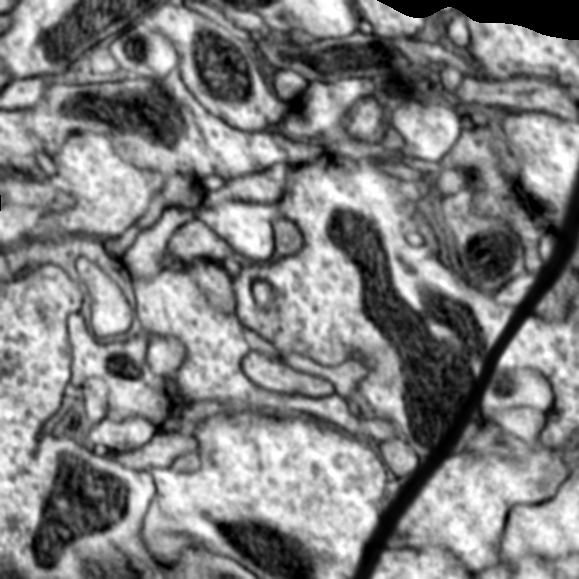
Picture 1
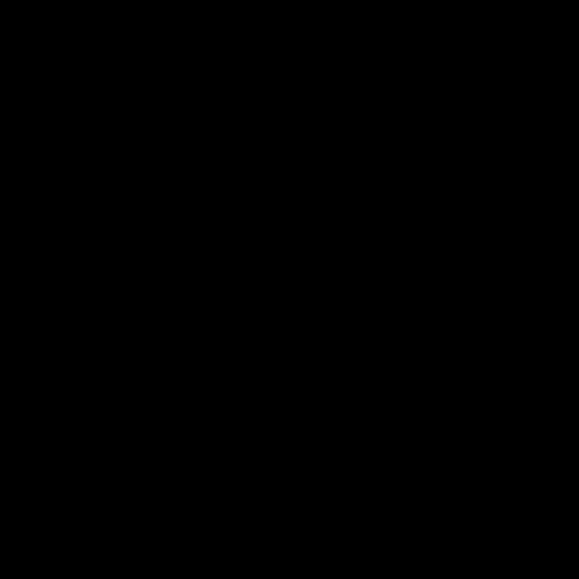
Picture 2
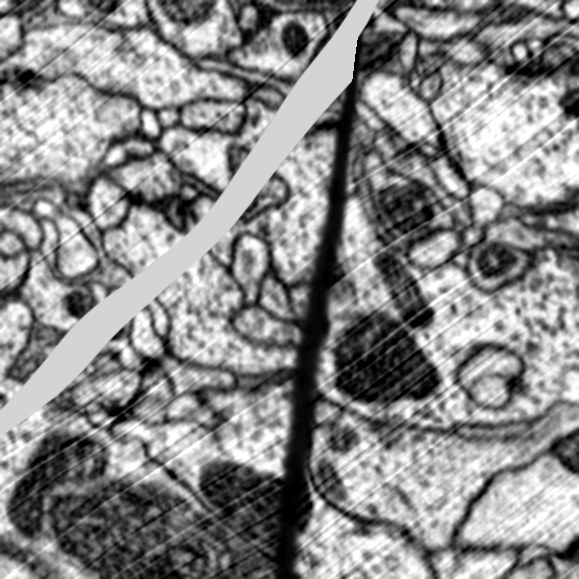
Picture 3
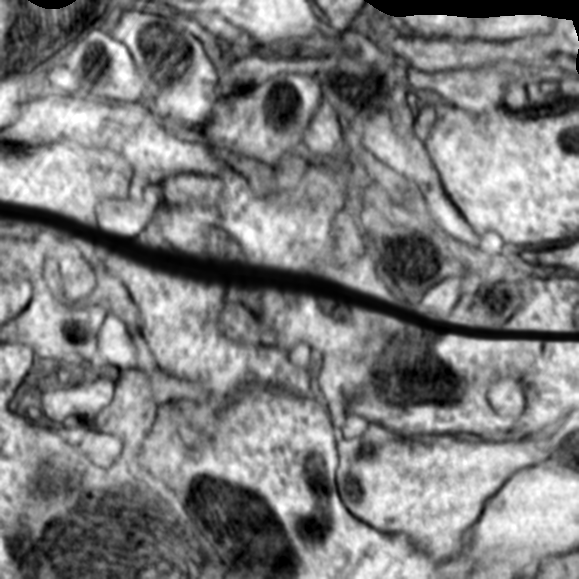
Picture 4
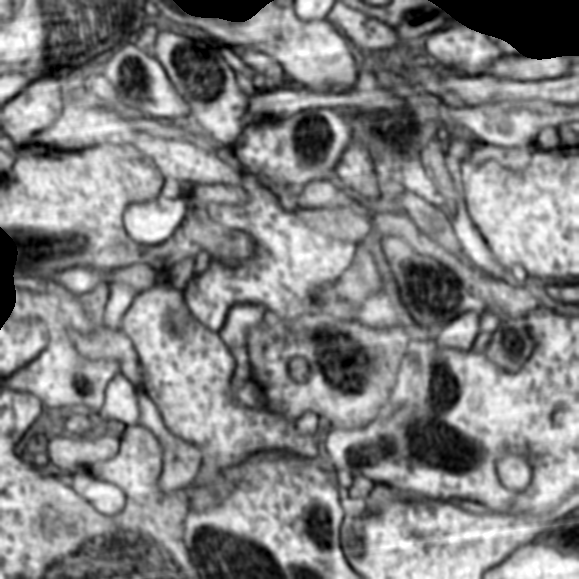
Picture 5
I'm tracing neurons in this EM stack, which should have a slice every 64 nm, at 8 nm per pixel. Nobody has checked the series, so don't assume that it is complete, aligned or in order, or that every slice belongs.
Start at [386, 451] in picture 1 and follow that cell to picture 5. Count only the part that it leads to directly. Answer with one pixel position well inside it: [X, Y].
[362, 487]

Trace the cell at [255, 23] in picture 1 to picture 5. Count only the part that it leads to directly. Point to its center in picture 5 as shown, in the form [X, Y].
[264, 65]

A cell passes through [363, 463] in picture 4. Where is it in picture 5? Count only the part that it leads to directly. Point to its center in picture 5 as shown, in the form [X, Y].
[433, 554]

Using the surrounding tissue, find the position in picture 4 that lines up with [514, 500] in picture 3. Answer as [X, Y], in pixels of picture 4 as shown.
[529, 497]

